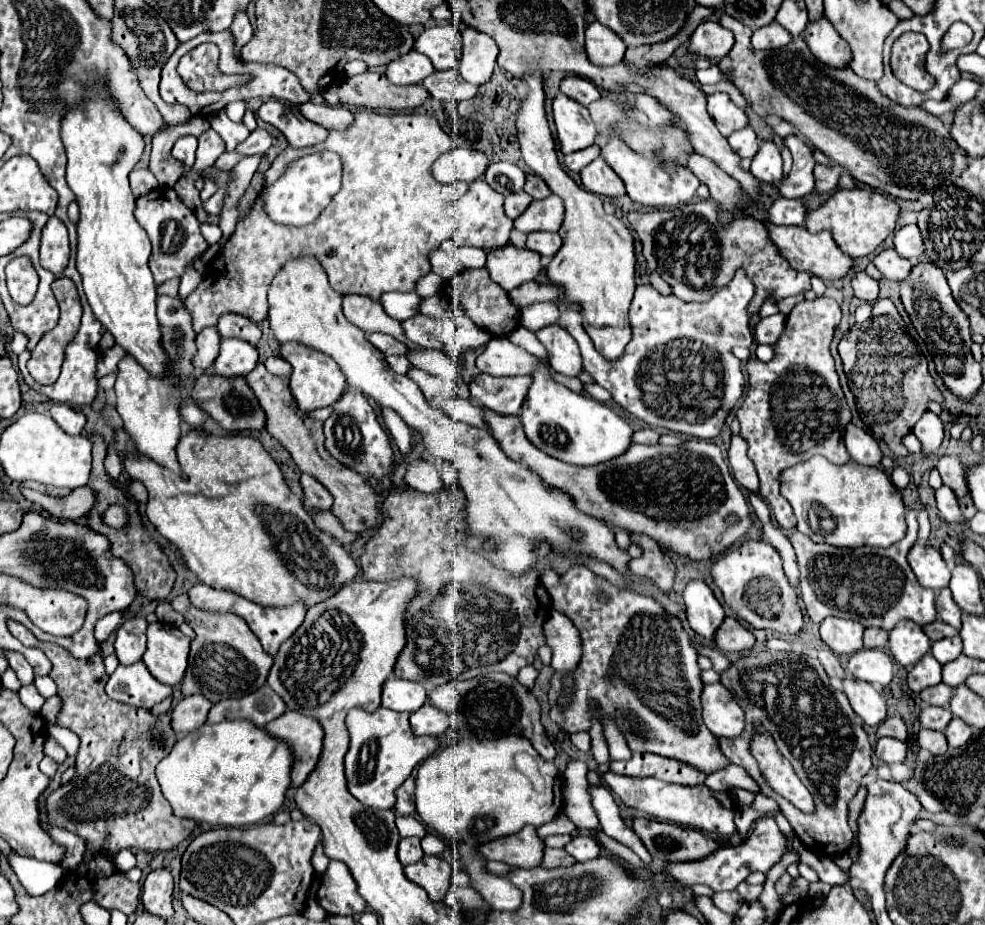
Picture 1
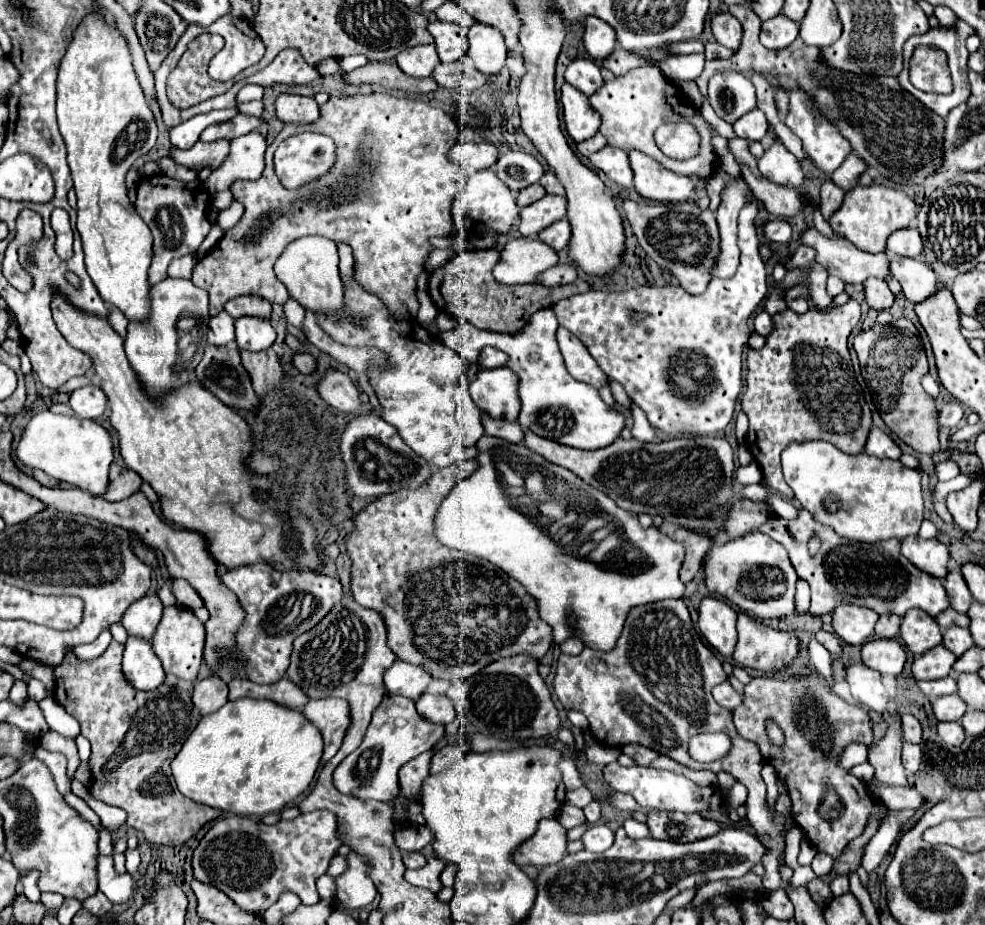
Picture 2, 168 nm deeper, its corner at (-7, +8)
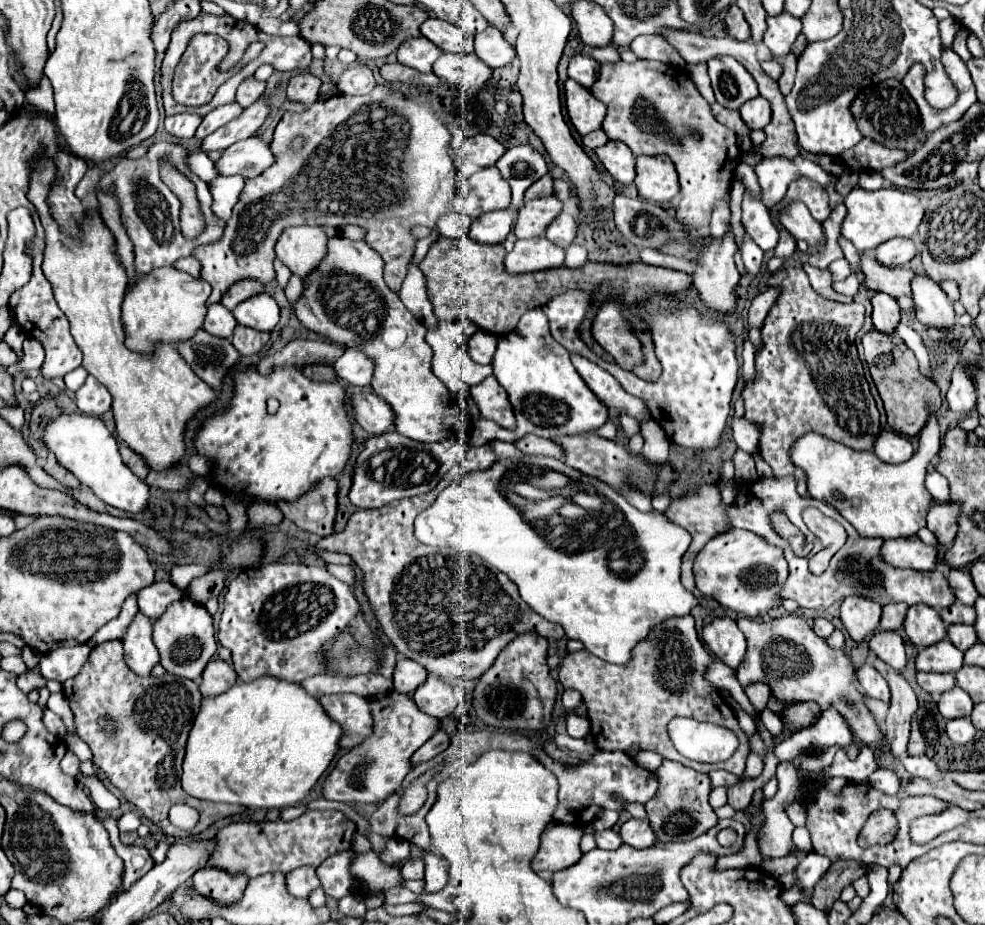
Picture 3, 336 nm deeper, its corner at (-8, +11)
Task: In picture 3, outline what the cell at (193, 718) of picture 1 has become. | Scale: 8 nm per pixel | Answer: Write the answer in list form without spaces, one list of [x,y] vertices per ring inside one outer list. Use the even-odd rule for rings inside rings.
[[[211,660],[207,668],[201,674],[199,690],[203,696],[219,696],[225,694],[231,686],[235,686],[237,674],[229,662],[223,660]]]

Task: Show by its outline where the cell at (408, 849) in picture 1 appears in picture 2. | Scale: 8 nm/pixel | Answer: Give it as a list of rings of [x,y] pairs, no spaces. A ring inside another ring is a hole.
[[[414,851],[414,853],[404,853],[404,865],[408,869],[420,869],[426,865],[426,857],[420,853],[420,851]]]

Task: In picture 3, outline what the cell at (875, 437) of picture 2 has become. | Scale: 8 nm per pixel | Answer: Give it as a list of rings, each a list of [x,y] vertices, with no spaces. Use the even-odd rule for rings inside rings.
[[[883,430],[875,440],[875,454],[883,462],[897,464],[897,462],[905,462],[911,458],[913,446],[905,436],[901,436],[893,430]]]

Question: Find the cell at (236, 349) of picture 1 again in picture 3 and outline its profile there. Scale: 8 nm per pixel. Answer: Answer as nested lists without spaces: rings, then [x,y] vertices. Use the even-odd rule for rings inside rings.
[[[259,294],[257,298],[249,298],[233,310],[235,320],[241,326],[249,326],[259,332],[273,332],[279,322],[279,306],[269,294]]]

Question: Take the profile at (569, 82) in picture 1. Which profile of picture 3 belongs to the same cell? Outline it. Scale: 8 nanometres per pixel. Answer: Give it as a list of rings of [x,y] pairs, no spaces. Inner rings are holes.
[[[575,54],[569,62],[569,78],[579,82],[581,86],[589,88],[599,74],[599,62],[585,54]]]

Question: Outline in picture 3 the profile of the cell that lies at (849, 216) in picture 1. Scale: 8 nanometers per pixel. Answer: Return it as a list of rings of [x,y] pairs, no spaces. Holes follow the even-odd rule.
[[[855,186],[851,194],[845,196],[845,206],[847,206],[847,216],[841,224],[841,234],[847,240],[851,240],[859,252],[875,250],[879,244],[895,236],[911,238],[917,232],[917,226],[923,218],[923,206],[919,204],[919,198],[911,192],[891,188],[891,186],[875,192]]]

